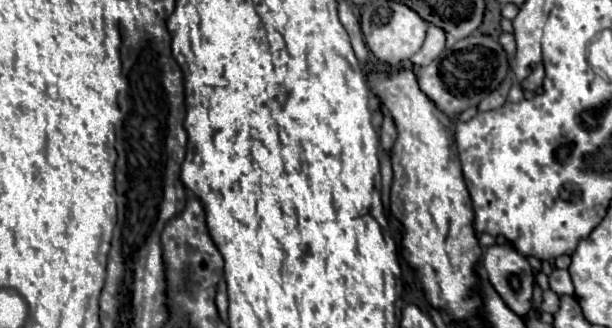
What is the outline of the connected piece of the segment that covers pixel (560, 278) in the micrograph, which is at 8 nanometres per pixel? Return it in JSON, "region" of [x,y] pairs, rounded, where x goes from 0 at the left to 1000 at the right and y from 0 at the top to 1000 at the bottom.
{"region":[[[905,823],[899,835],[899,878],[915,902],[915,896],[938,896],[938,872],[931,854],[928,823]]]}

